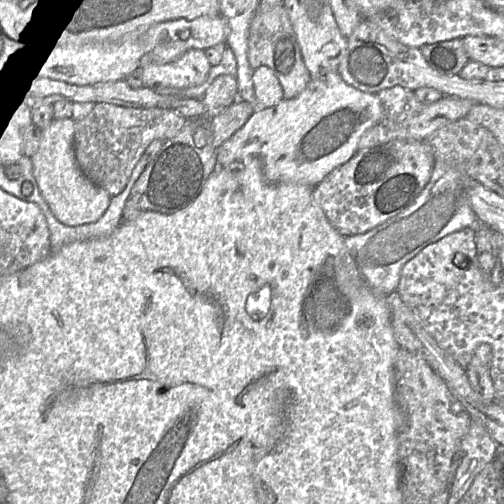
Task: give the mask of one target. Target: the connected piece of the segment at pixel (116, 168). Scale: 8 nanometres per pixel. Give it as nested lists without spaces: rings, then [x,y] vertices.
[[[97,103],[85,118],[75,121],[74,151],[77,163],[86,177],[114,197],[123,191],[132,170],[150,143],[155,139],[175,137],[187,120],[173,109]]]

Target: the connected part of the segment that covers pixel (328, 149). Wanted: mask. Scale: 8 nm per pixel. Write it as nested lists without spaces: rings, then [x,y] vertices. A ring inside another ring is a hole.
[[[330,72],[325,76],[317,79],[311,79],[306,88],[300,92],[296,97],[291,99],[282,99],[276,106],[267,107],[264,109],[256,109],[252,116],[246,121],[246,123],[238,130],[234,135],[222,144],[217,149],[217,166],[225,167],[240,160],[246,156],[258,156],[263,164],[263,174],[265,179],[270,183],[296,183],[302,185],[308,185],[310,187],[316,187],[331,171],[338,166],[346,163],[350,160],[354,154],[358,151],[358,143],[362,135],[372,126],[379,122],[382,116],[382,104],[376,93],[366,93],[360,91],[353,86],[347,84],[340,73]]]

